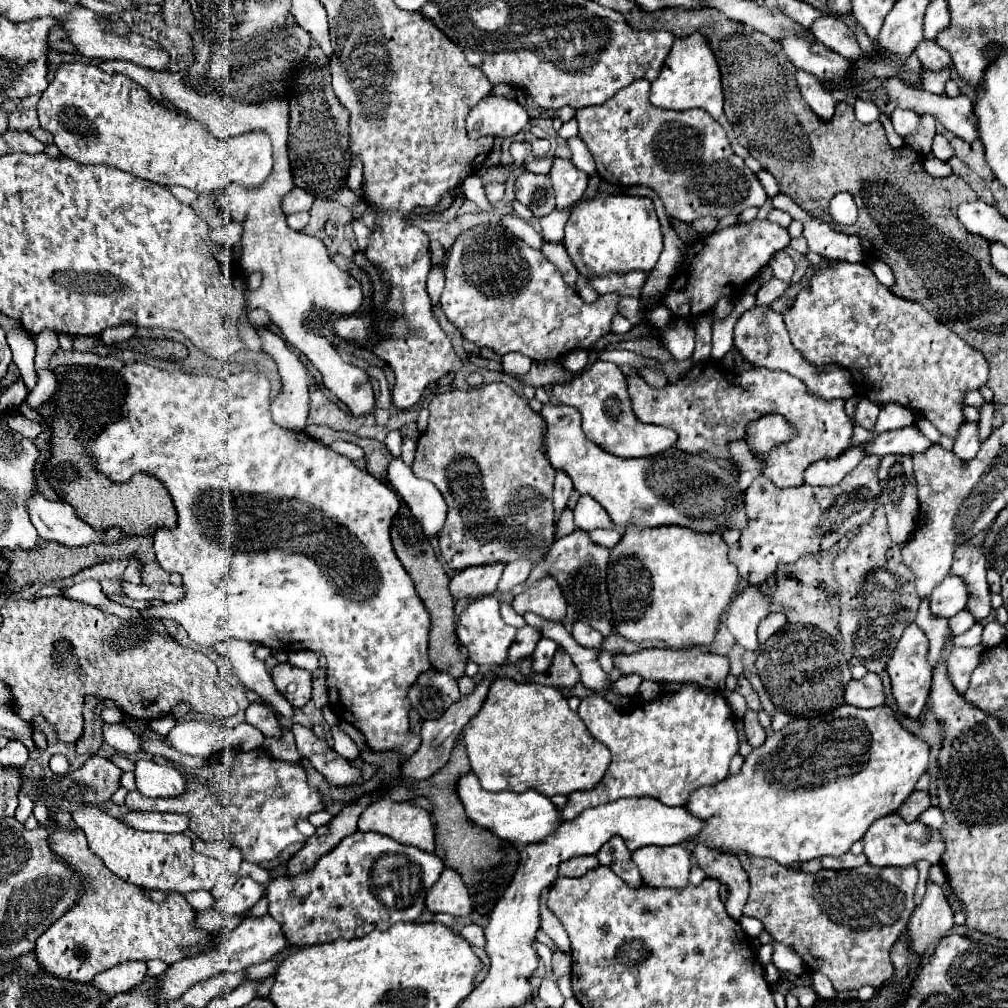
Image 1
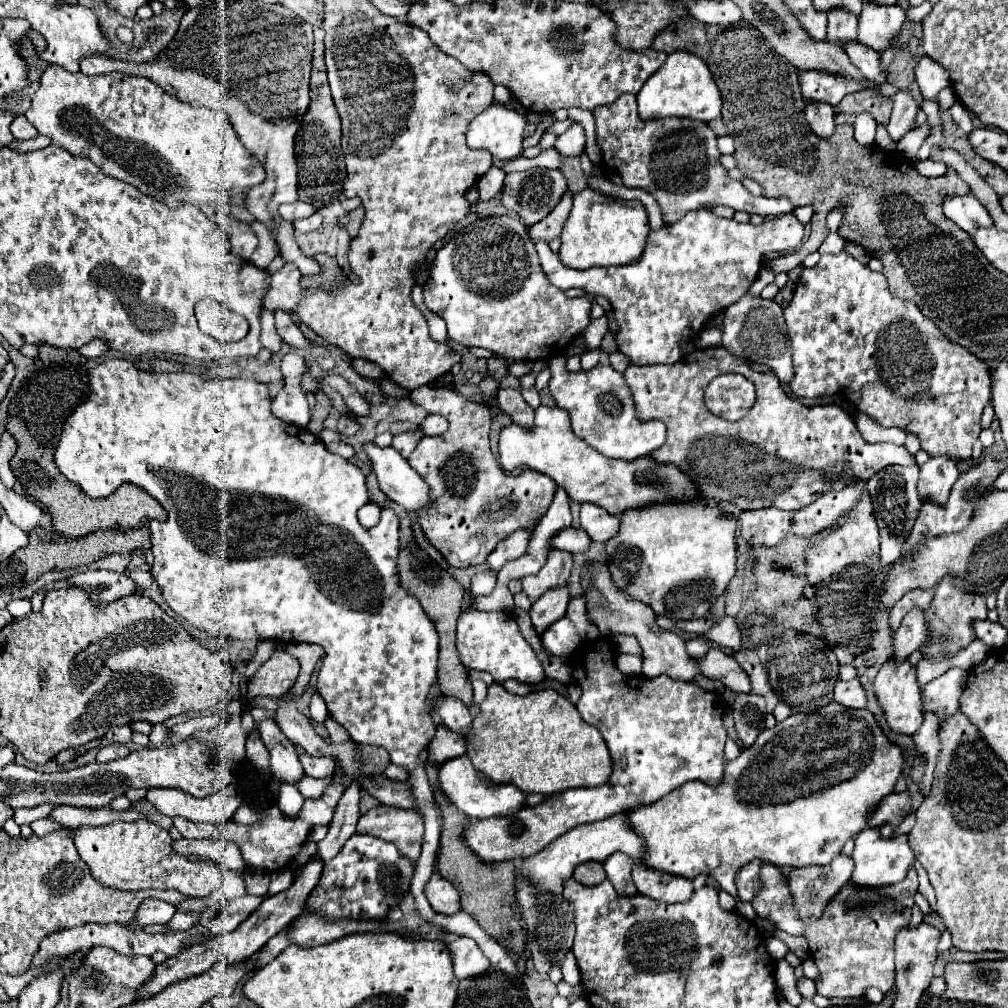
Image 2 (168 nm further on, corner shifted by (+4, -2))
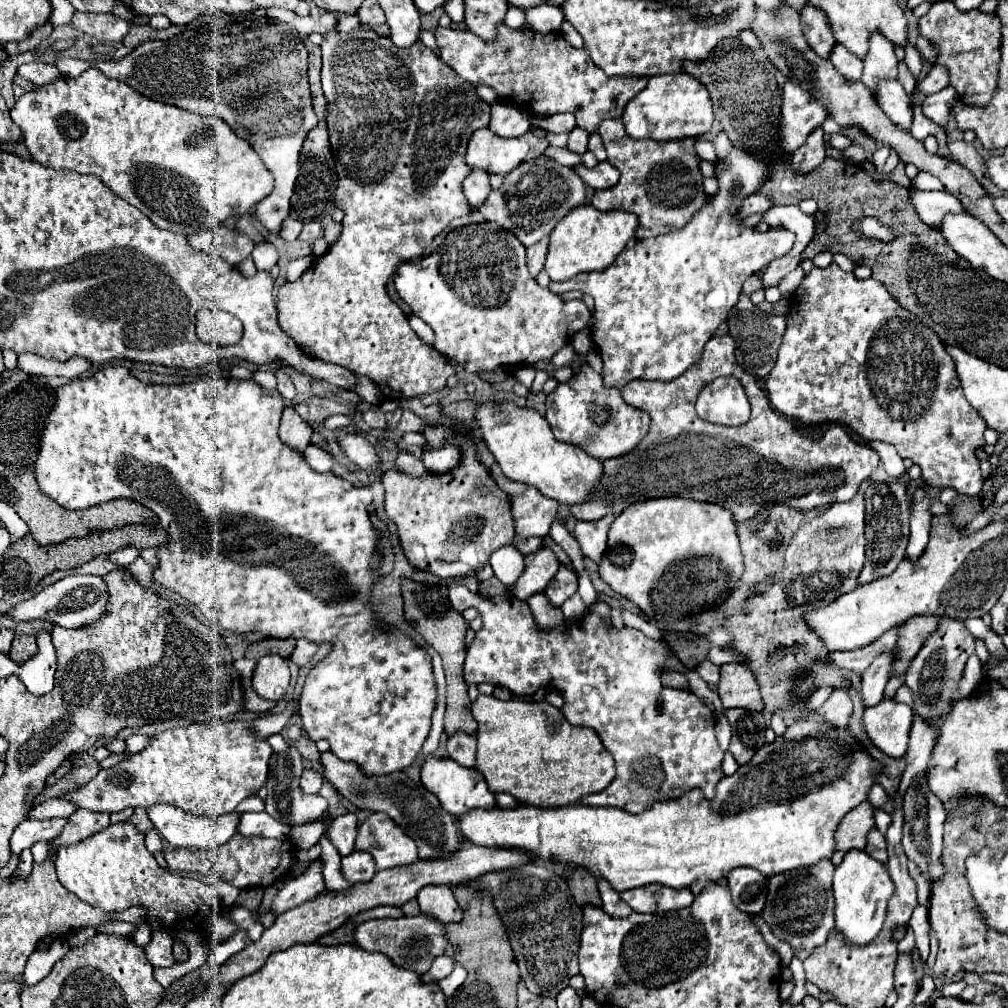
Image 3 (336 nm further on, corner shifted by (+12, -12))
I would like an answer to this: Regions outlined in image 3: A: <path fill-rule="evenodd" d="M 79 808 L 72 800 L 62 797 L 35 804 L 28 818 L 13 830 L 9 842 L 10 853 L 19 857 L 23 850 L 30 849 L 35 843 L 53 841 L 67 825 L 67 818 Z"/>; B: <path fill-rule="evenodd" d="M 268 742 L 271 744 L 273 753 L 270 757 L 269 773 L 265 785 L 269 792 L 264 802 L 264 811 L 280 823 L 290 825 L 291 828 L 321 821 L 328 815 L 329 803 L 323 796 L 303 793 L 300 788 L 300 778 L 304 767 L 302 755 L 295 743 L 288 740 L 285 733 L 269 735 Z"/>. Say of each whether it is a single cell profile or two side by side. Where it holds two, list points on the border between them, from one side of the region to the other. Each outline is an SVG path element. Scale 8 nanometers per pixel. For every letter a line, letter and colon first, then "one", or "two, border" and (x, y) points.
A: two, border (28, 818), (47, 818), (66, 818)
B: one

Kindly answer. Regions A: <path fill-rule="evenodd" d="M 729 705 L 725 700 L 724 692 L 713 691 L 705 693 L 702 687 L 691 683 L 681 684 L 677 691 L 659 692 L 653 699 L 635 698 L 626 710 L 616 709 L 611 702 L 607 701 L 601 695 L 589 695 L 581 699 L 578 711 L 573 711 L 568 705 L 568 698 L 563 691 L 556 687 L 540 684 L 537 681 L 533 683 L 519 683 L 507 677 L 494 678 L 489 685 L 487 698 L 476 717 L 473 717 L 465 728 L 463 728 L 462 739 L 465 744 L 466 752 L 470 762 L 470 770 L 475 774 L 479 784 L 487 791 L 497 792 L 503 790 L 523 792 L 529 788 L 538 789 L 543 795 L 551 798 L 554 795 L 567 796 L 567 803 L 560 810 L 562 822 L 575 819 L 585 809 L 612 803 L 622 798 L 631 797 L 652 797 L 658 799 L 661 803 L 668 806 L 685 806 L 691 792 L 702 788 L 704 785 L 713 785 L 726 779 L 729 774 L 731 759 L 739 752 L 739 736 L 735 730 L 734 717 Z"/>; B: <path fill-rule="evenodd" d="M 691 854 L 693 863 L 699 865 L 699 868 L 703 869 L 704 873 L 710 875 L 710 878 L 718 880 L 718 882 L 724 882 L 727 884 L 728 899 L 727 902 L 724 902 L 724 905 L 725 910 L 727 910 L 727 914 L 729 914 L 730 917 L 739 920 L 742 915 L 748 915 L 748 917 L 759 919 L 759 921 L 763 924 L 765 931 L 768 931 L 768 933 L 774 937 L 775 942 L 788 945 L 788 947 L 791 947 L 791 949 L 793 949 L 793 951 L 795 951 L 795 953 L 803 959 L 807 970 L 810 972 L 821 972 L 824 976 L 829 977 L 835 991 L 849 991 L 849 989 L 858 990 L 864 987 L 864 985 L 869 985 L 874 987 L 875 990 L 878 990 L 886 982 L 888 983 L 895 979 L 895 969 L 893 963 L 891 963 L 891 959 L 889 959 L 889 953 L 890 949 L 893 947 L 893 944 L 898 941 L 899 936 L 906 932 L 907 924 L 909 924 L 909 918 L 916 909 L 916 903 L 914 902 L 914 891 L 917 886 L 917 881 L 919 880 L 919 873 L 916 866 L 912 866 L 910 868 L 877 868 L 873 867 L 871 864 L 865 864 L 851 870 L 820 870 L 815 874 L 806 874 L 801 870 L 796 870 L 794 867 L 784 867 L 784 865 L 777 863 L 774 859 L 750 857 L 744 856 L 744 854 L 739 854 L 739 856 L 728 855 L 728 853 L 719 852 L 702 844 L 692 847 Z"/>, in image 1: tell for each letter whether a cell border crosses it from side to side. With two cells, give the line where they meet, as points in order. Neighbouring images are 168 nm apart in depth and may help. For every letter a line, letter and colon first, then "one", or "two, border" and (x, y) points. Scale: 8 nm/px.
A: two, border (576, 711), (586, 728), (607, 747), (610, 763), (595, 786), (571, 792), (567, 796)
B: two, border (738, 856), (737, 859), (749, 879), (749, 891), (742, 908), (743, 914)

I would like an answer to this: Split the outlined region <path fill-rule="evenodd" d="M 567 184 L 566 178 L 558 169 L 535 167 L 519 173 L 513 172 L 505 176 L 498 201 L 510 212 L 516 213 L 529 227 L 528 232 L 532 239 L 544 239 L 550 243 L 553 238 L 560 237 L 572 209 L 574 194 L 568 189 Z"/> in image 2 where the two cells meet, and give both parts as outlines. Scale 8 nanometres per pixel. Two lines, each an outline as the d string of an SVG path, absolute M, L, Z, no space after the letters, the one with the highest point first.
M535 167L519 173L513 172L505 176L503 190L499 194L498 201L510 212L516 213L520 220L530 227L542 221L555 208L563 192L568 188L567 184L566 178L558 169L547 170Z
M567 188L555 208L542 221L538 221L528 228L530 237L532 239L544 239L548 243L553 238L560 237L565 221L569 218L572 209L573 196L574 194Z

